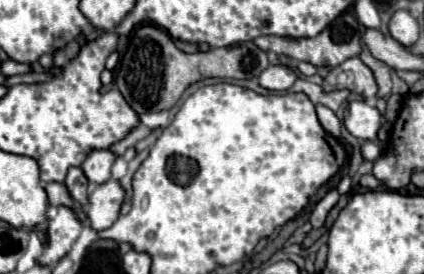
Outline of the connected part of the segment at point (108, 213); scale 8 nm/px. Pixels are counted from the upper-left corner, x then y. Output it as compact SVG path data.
M115 179L91 187L89 213L87 213L91 227L95 231L103 231L111 227L119 217L119 209L123 201L125 201L125 189Z

